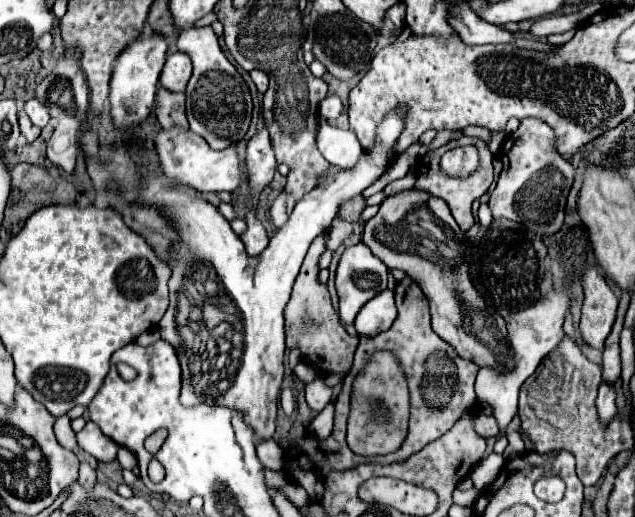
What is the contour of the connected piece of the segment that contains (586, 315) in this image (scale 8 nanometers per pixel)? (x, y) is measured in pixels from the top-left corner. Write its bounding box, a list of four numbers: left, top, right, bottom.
[581,268,619,348]

